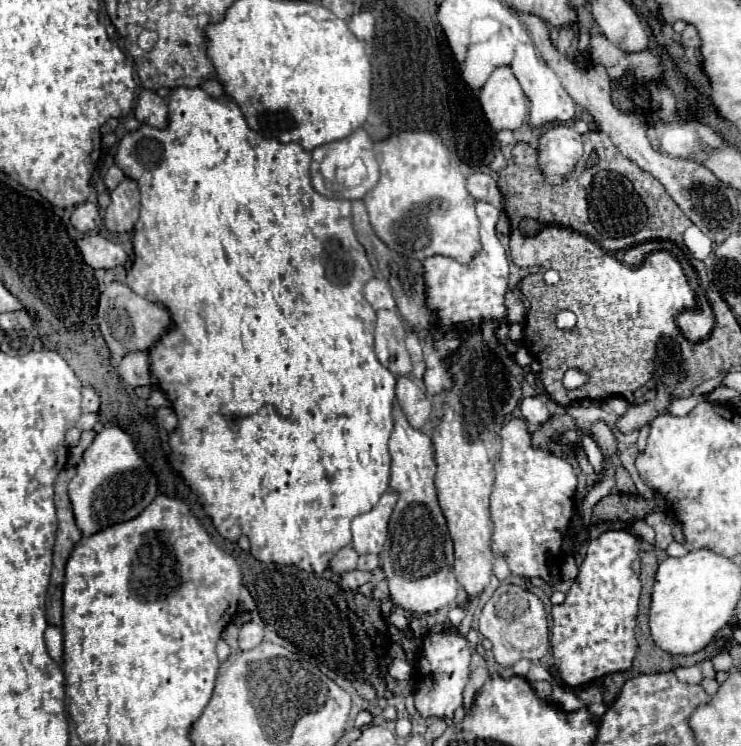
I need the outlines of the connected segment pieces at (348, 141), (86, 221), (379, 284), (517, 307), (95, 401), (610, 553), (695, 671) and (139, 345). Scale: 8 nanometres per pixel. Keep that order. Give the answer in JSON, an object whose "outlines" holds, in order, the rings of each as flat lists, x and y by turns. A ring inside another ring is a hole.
{"outlines":[[[362,128,354,130,350,136,346,136,346,138,342,138,342,140,328,142,328,144,322,144,322,146,314,148,314,150,312,150,312,166,310,166,310,174,312,174,312,184,314,184,314,188,316,188,320,194,324,194,324,196,346,198,346,200,358,200,358,198,362,198,368,190,372,190,372,188,376,186,378,176,380,176,380,172,378,172,378,162,376,162,376,158,374,158,374,150,372,150,372,148,374,148,374,144,372,144,370,136,368,136],[356,158,362,158,362,160,364,160,366,178,364,178,360,184,356,184,356,186,344,186,344,184,340,184,340,182,336,180,336,170,342,168,342,166,352,166,352,162,354,162]],[[84,202,84,204,76,206,70,220,72,220,74,228,76,228,78,232,82,232,82,234,86,234,88,230,94,230,94,228,102,222,98,206,92,204,92,202]],[[380,278,368,280,366,286,364,286,364,298,372,304,374,310,380,310,380,308,396,310,396,304,394,304,394,298,392,298,392,290,390,290,386,280,380,280]],[[508,290,508,294,506,294,506,306,508,306,508,316,506,316,508,324,514,324,514,322,524,324,526,308,524,308,520,296,516,296,512,290]],[[84,388,82,392,82,412,98,412,100,406,100,398,92,388]],[[624,530,604,532,588,544,586,560,562,604,552,606,552,656,566,686,578,688,632,666,636,656,634,626,638,616,640,580,632,570,640,540]],[[690,666,690,668,676,668,674,674,678,676,680,682,686,682,686,684,700,684,702,682,702,670,700,666]],[[112,282,106,286,106,290,100,294,98,302,98,326,100,332,114,356,124,356,134,350,150,350,152,344,170,328,172,320,166,308,160,304,148,302,146,298,132,292,122,282]]]}

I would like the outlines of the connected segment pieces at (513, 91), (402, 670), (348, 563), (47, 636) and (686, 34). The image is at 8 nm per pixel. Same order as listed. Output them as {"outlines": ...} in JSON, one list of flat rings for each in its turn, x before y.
{"outlines":[[[510,68,492,72,480,92,480,106,494,132,516,130,528,116,528,98]],[[394,660,392,666,390,666,390,674,396,678,396,680,408,680,412,676,412,666,404,660]],[[344,546,342,550,338,550,332,560,330,560,330,570,334,574,344,574,344,572,350,572,356,568,356,562,358,562,358,554,350,548,350,546]],[[48,626,46,632,44,632,44,640,46,640,46,646,48,646,48,652,50,656,62,664,62,628,58,626]],[[686,26,686,30,682,32,682,46,684,48,700,48,700,38,694,26]]]}

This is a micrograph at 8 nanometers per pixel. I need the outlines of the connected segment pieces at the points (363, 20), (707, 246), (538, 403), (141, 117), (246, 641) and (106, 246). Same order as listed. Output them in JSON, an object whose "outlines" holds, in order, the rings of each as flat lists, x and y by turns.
{"outlines":[[[360,10,354,12,348,20,346,20,350,32,364,42,370,42,370,38,374,36,374,16,368,10]],[[690,226,684,232,684,244,692,252,692,256,698,258,698,260,706,260,710,256,710,252,712,252,712,240,696,226]],[[522,398,520,412,522,412,524,420,528,420,530,424,536,424,536,426,544,424,550,418,550,412,542,398]],[[142,90,140,100,134,108,134,114,138,118,138,122,154,126,164,130,168,126,168,106,166,102,152,90]],[[246,622,246,624,240,628,240,636,238,636,238,646,240,646,240,650,252,650,252,648,256,648,262,640,264,640,264,630,262,630,258,624]],[[100,234,94,236,82,236,78,242,78,250,82,254,82,258,86,260,88,266,96,268,104,268,104,270,112,270,120,264,126,262,126,252,120,244,114,244,110,240,106,240]]]}

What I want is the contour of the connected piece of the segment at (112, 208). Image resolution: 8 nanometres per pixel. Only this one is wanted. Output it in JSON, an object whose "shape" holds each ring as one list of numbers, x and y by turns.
{"shape":[[130,178,122,180,112,190,112,202,106,208,104,224,110,232,130,232,138,220,140,210,140,190,138,184]]}

